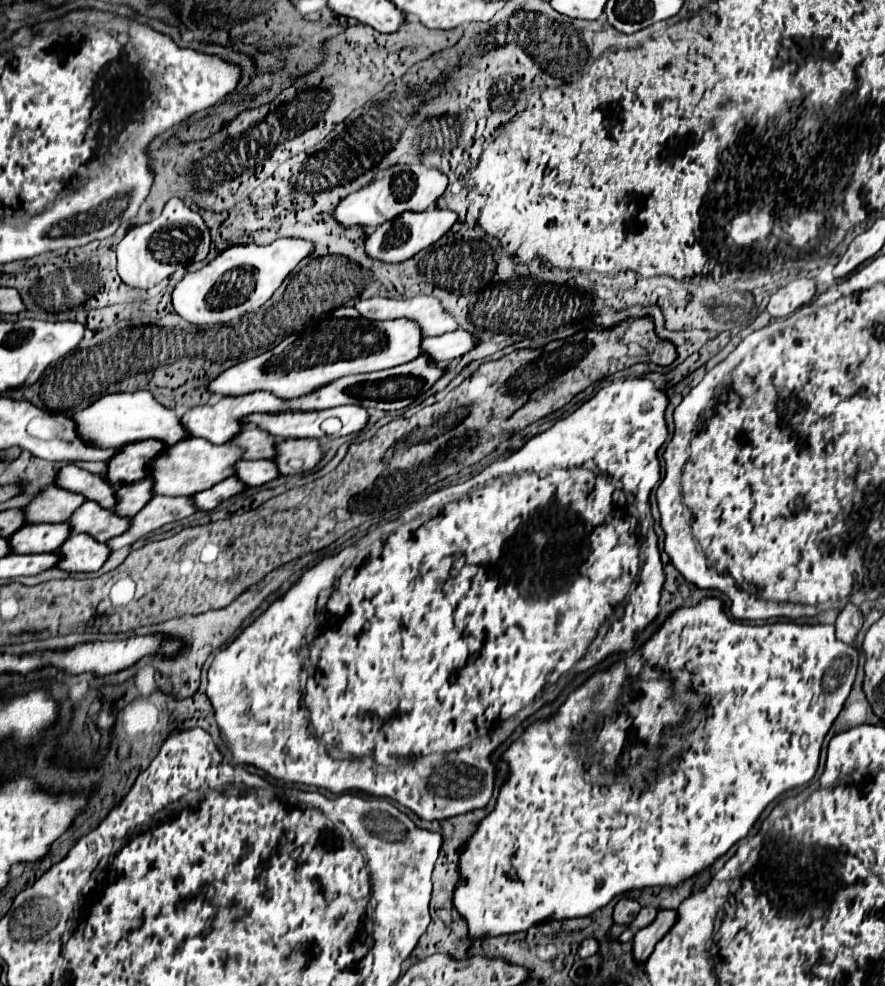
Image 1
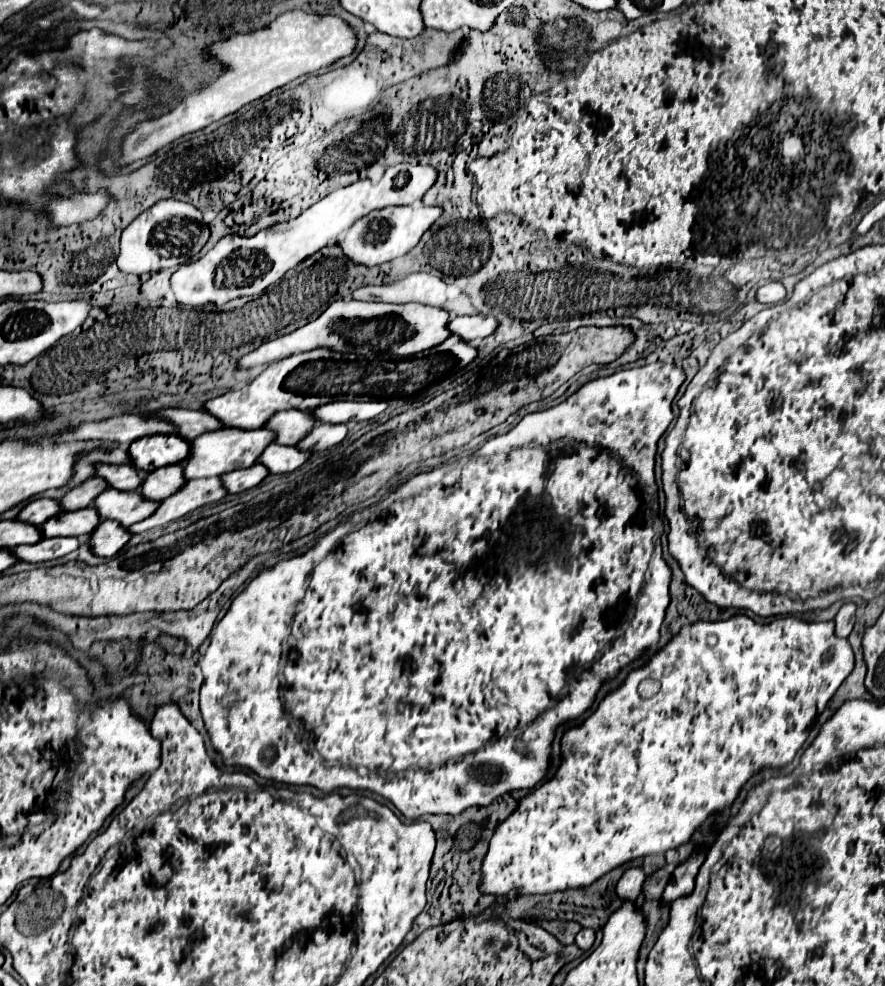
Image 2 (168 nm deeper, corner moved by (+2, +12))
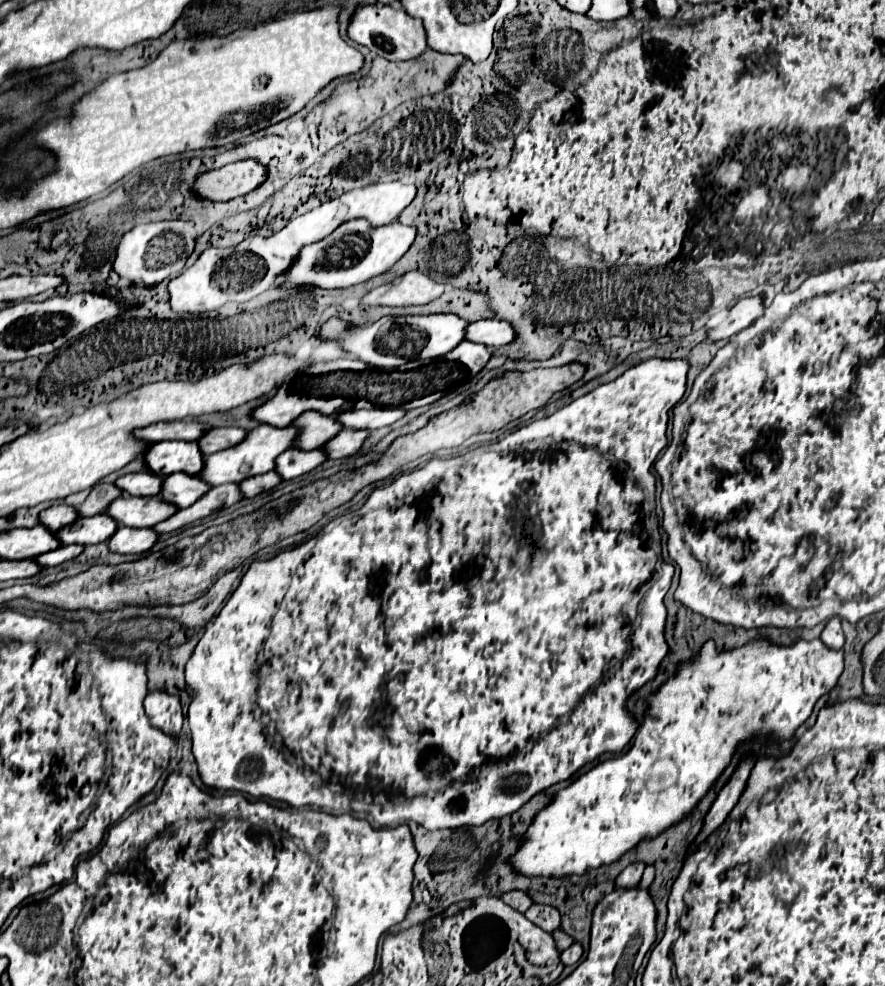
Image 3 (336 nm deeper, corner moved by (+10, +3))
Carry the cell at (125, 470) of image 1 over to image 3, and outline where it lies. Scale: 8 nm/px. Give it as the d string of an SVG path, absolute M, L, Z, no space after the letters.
M158 442L144 454L146 466L156 476L168 476L174 472L200 474L204 468L204 456L196 442Z

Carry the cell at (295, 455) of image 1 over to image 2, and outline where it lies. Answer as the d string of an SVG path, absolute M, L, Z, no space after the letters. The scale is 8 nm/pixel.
M320 423L296 449L300 451L324 451L328 447L338 445L346 437L346 425L330 425L330 423Z

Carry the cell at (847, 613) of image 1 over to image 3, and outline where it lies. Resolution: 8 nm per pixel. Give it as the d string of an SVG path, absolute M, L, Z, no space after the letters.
M832 618L826 628L820 634L820 640L834 650L840 650L844 646L844 634L842 634L842 626L840 626L840 618Z

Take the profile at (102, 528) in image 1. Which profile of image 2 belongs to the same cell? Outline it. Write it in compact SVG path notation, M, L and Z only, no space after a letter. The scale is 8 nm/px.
M106 489L94 501L94 507L100 509L100 517L120 521L124 527L150 517L158 505L158 501L146 501L138 491L118 489Z

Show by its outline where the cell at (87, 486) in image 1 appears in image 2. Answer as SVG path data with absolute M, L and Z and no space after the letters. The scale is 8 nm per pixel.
M94 463L94 475L104 477L108 487L120 491L138 489L144 481L144 475L134 465L110 465L110 463Z

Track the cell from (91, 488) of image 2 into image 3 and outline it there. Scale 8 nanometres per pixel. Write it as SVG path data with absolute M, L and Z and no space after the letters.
M98 482L94 486L94 490L90 492L90 496L86 498L86 502L82 506L78 506L80 516L96 516L100 512L106 512L108 506L122 496L122 490L116 488L116 484L102 484Z

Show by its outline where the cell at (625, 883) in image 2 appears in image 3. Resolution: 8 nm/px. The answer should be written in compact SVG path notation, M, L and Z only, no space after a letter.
M636 862L636 864L630 864L628 868L624 868L620 872L620 876L616 878L616 888L624 888L624 886L636 886L642 878L642 872L644 872L646 864L644 862Z

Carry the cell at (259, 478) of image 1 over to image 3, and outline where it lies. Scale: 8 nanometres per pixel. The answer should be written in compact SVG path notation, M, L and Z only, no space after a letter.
M290 448L284 454L276 458L276 472L282 476L282 480L292 480L302 474L312 472L316 466L326 462L328 456L324 450L300 450L300 448Z

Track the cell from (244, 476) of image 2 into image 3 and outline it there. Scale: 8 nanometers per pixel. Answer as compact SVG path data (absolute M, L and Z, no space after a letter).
M268 472L268 474L252 476L252 478L244 480L244 482L240 482L240 486L242 486L242 494L244 494L246 498L254 498L254 496L258 496L258 494L262 494L262 492L268 492L268 490L276 488L280 482L282 482L280 474Z

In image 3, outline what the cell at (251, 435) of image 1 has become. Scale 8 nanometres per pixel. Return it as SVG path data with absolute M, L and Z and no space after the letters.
M304 412L292 424L300 430L294 444L294 448L300 450L314 450L324 446L324 442L334 438L344 428L334 414L328 416L320 412Z

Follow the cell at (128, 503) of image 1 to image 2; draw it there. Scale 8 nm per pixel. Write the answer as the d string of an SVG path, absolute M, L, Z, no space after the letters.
M176 463L176 465L166 465L148 473L144 483L140 485L140 493L144 493L148 501L162 501L164 497L178 491L182 485L184 485L182 465Z

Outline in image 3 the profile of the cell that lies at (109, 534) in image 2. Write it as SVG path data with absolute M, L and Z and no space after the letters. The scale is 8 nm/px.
M120 526L116 534L108 540L112 552L118 554L142 554L148 552L158 540L156 530L152 528L124 528Z

